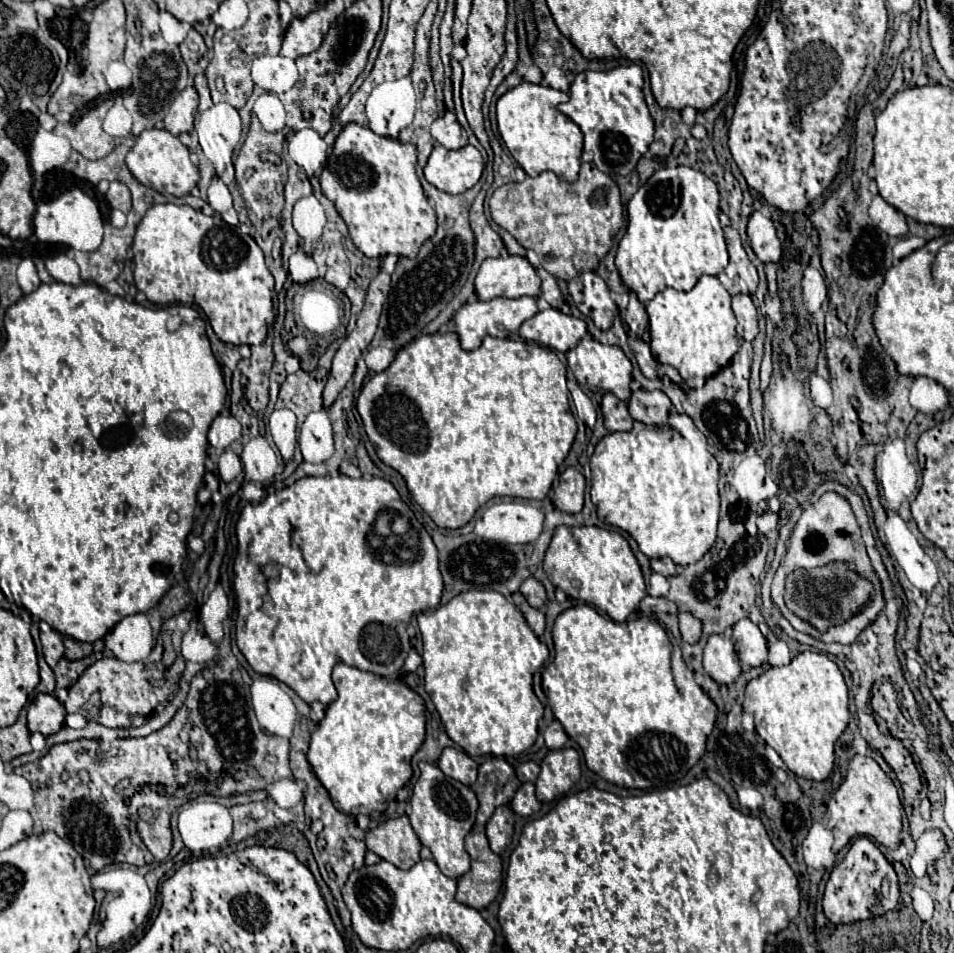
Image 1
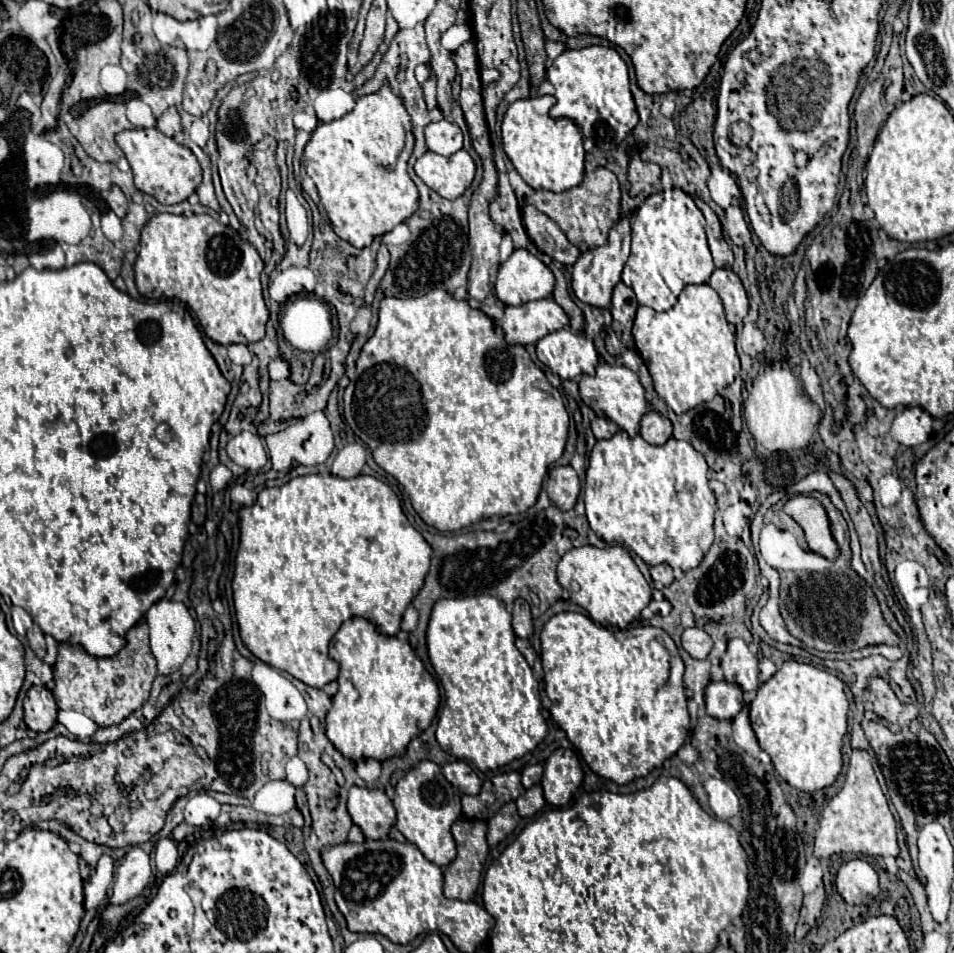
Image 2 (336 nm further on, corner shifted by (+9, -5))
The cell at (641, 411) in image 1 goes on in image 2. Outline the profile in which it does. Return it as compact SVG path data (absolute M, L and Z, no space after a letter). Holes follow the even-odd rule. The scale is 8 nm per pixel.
M647 412L641 418L641 430L639 434L649 442L649 444L665 444L671 438L671 422L667 416L661 416L657 412Z

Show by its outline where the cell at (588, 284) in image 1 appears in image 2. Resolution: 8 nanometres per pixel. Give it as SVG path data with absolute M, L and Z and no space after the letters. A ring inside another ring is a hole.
M621 218L619 224L611 230L609 234L609 244L601 246L597 250L589 250L583 252L579 256L579 260L575 262L573 270L571 270L571 288L575 292L575 296L589 306L597 306L597 308L607 308L611 304L611 294L613 288L617 286L617 282L621 280L621 272L627 264L629 258L629 244L631 244L631 226L629 226L629 218Z

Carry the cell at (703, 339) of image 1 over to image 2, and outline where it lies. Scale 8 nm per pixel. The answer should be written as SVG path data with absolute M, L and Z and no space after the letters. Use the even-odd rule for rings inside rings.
M709 284L685 286L669 312L655 312L653 308L639 306L633 324L633 340L651 372L655 392L675 414L683 414L713 400L713 396L731 384L741 370L734 331L725 320L719 294Z

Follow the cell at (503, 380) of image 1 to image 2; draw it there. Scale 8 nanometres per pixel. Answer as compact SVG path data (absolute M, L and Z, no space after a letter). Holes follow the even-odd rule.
M431 290L419 298L405 298L405 300L383 298L381 300L375 334L365 342L361 350L361 356L357 360L355 380L351 380L349 386L345 388L343 402L345 402L343 406L345 420L349 422L353 432L371 448L373 460L405 488L421 520L441 532L455 532L489 516L507 516L507 514L519 514L529 510L537 502L537 496L549 466L561 458L565 440L567 440L567 430L569 430L569 414L565 410L561 394L557 392L557 388L549 384L541 368L535 366L527 350L519 344L507 346L501 330L495 330L489 316L471 308L465 300L455 300L445 290Z

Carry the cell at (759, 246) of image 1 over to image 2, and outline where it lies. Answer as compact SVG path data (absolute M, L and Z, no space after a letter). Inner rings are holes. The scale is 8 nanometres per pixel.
M729 206L725 210L725 230L729 234L729 238L733 240L733 244L737 246L751 246L751 230L745 222L745 214L739 206Z

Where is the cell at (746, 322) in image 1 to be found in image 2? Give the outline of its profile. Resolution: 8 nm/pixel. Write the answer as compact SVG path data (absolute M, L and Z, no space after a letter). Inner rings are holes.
M717 268L709 280L709 286L721 296L727 312L727 320L731 324L739 324L749 312L749 300L737 274L731 270Z

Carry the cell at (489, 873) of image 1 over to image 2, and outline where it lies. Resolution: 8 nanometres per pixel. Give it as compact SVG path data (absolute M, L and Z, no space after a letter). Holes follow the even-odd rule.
M461 818L453 824L451 832L457 844L457 858L445 868L443 892L451 900L467 902L481 882L483 864L489 854L485 840L487 824L483 820Z

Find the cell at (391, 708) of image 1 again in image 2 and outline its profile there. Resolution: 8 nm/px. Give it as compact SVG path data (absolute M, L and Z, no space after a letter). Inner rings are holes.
M365 618L347 620L329 644L329 656L339 664L339 690L333 696L333 706L325 718L325 734L331 744L351 762L373 758L383 762L393 756L403 756L413 736L419 736L437 714L439 688L433 676L423 668L409 642L383 636Z

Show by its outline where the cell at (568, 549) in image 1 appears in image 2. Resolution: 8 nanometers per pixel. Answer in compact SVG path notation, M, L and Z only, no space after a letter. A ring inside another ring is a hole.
M579 546L579 548L571 548L561 562L557 564L557 582L569 592L569 598L587 610L587 614L591 616L593 622L605 626L605 628L627 628L633 620L639 618L641 610L649 604L651 600L651 586L647 584L647 580L643 578L643 574L639 572L637 564L633 562L633 558L629 556L629 552L623 546L607 546L607 548L595 548L595 546Z

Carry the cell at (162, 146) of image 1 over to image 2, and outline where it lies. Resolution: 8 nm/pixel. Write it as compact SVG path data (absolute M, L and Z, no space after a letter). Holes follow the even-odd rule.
M133 128L119 132L117 144L131 164L135 186L141 192L153 196L161 204L179 204L187 200L201 184L201 166L195 154L189 148L177 144L173 138L159 132L157 128L149 128L149 130Z

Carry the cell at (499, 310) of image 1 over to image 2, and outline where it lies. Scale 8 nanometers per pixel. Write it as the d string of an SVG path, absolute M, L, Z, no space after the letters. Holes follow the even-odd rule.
M549 296L521 306L507 306L501 318L493 320L495 328L505 334L505 342L513 344L535 344L541 336L565 328L569 324L563 308Z

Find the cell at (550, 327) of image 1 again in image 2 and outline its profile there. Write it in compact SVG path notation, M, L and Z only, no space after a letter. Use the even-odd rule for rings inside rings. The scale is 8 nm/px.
M569 328L543 336L535 348L537 358L563 380L577 380L583 374L593 374L599 360L593 342L581 334L573 334Z

